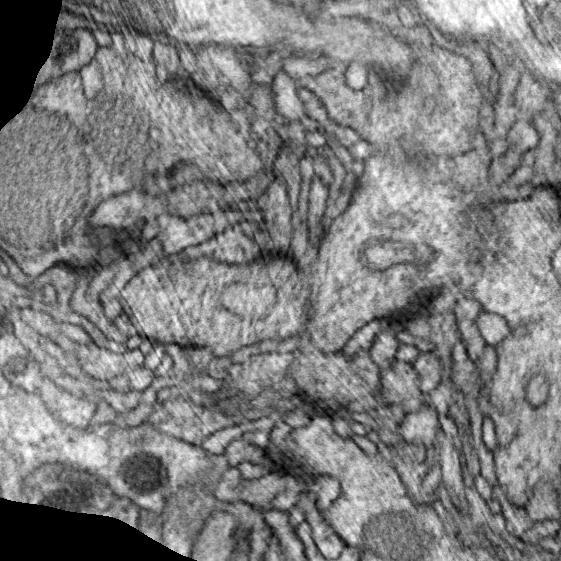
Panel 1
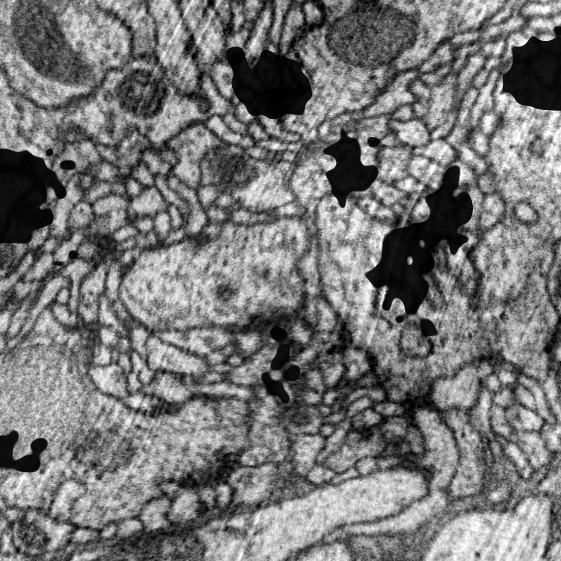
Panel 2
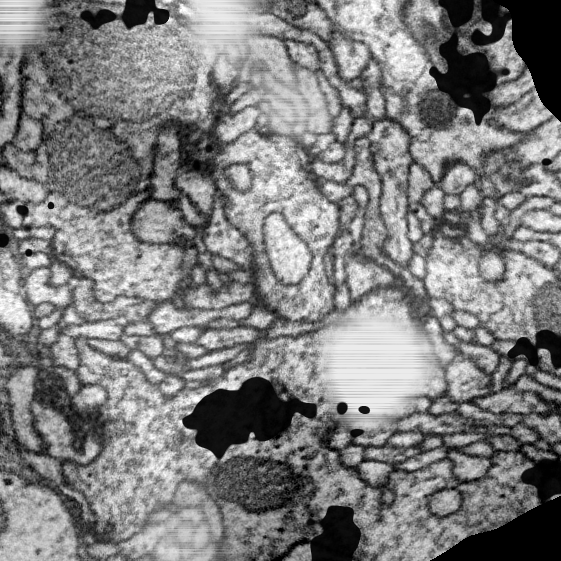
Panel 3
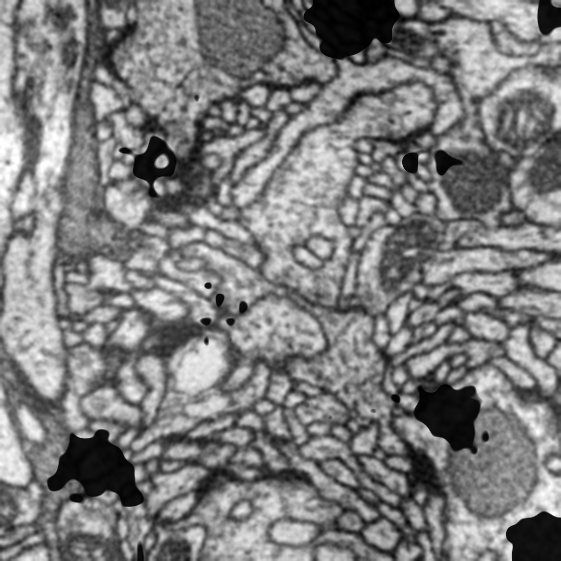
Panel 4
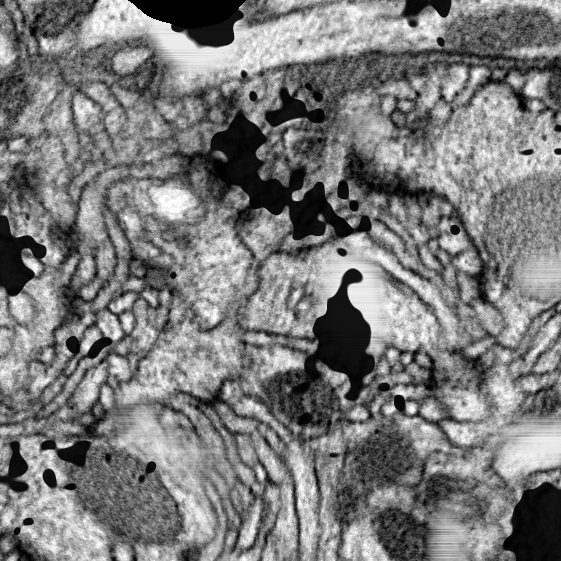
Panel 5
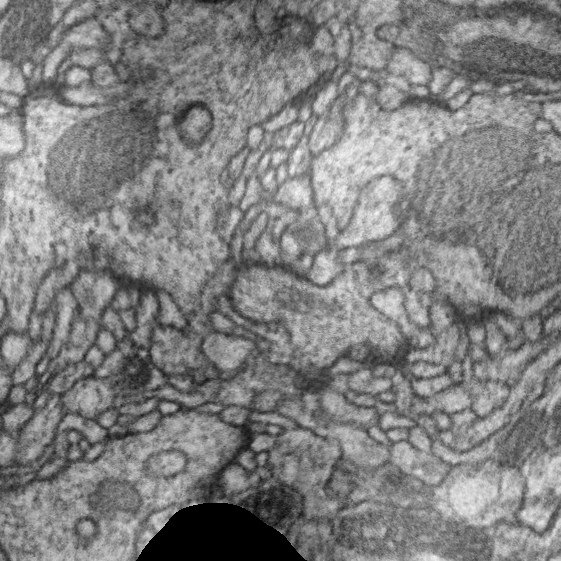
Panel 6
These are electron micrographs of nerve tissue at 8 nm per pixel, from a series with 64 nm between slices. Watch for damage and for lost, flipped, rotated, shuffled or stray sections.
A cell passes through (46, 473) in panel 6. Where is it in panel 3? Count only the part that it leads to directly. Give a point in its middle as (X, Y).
(543, 377)

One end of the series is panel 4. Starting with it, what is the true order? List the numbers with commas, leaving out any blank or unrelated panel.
4, 5, 2, 1, 3, 6

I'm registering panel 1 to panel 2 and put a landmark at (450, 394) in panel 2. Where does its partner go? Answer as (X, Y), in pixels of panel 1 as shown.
(441, 168)

